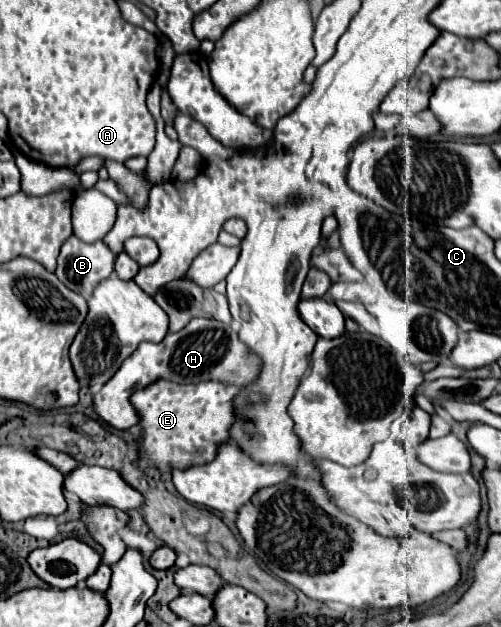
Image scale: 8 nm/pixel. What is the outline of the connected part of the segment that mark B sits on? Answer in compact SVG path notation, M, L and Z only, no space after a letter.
M69 236L61 246L55 274L65 286L89 298L93 288L111 276L113 262L115 254L103 240L87 244L77 236Z

